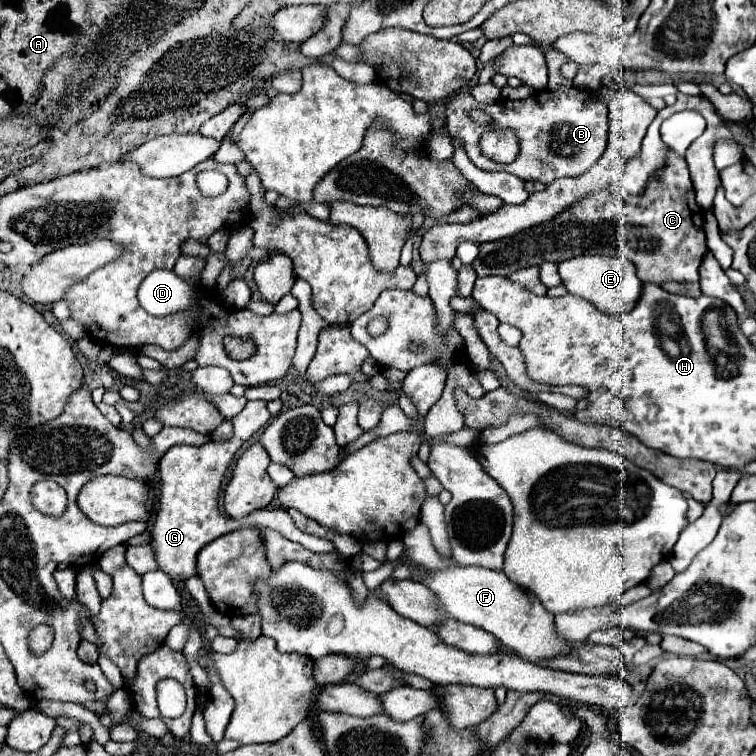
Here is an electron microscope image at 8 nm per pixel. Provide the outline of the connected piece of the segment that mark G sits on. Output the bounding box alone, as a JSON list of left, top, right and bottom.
[152,400,334,580]

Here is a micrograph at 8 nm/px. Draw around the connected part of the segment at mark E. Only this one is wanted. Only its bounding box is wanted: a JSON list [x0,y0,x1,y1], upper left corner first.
[560,256,642,316]

